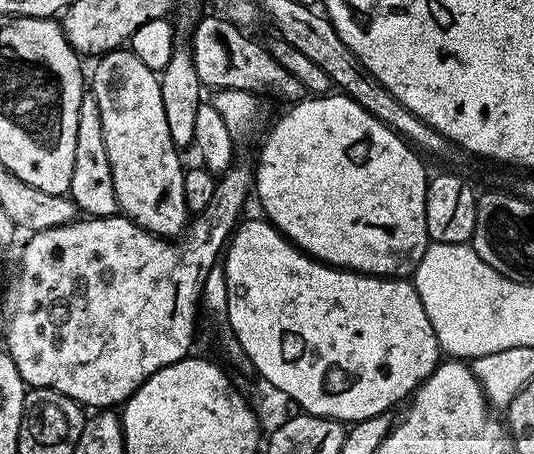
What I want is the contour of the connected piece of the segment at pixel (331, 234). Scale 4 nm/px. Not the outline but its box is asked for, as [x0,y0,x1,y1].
[255,95,431,278]

